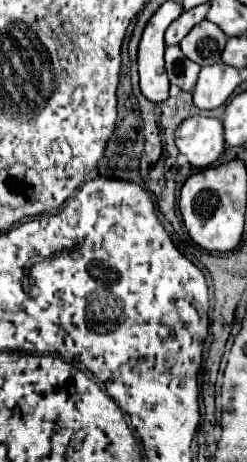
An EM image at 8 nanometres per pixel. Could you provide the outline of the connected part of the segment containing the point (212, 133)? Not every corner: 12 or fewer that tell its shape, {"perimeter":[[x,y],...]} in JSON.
{"perimeter":[[190,117],[174,143],[192,167],[216,163],[224,151],[222,123]]}

